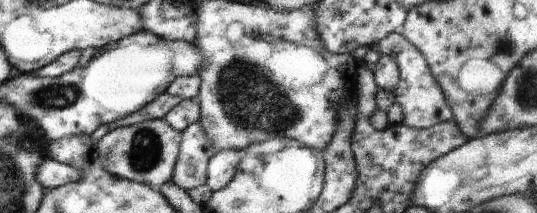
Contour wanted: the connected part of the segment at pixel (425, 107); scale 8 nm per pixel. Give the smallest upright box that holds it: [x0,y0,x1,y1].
[363,32,453,129]

